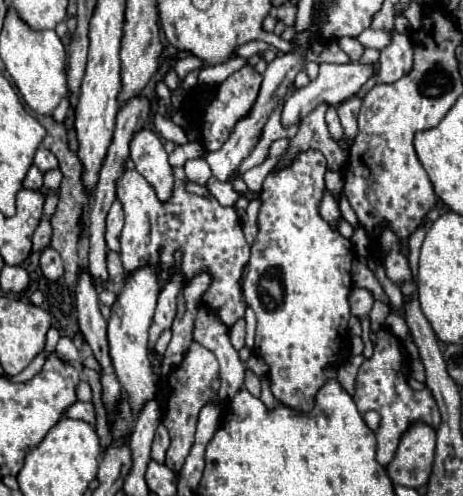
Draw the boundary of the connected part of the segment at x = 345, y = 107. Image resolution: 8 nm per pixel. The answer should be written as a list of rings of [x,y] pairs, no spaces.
[[[352,98],[344,104],[338,106],[338,116],[340,116],[340,122],[342,122],[342,128],[344,128],[344,136],[348,140],[348,146],[354,142],[356,134],[358,134],[358,126],[356,126],[356,114],[360,110],[360,104],[362,100],[360,98]]]

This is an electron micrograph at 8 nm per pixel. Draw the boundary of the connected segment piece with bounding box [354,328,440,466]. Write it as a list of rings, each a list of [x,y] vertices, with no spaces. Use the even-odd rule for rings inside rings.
[[[382,328],[376,336],[378,336],[378,342],[374,346],[374,354],[368,360],[364,360],[364,364],[358,370],[356,384],[354,384],[354,402],[360,412],[376,410],[380,414],[382,420],[376,430],[376,442],[378,442],[376,460],[382,466],[388,466],[390,460],[394,458],[400,436],[408,430],[408,426],[420,420],[436,428],[440,424],[440,412],[428,388],[418,392],[408,386],[408,368],[400,352],[400,340],[394,336],[394,332],[390,328]]]

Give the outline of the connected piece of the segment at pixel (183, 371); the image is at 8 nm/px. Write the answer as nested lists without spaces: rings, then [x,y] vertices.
[[[192,342],[192,346],[186,352],[186,358],[182,358],[180,366],[174,368],[174,372],[170,372],[168,384],[170,384],[170,396],[168,396],[168,402],[164,406],[162,424],[168,428],[172,442],[170,442],[170,448],[166,450],[166,462],[164,464],[168,468],[172,468],[174,472],[180,472],[180,468],[184,466],[184,460],[192,448],[192,442],[194,442],[198,412],[206,402],[210,402],[216,396],[216,392],[220,388],[216,356],[210,350],[206,350],[204,346],[200,346],[198,342]]]

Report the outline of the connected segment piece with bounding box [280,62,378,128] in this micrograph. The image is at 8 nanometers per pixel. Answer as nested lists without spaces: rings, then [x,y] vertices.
[[[322,62],[322,64],[320,64],[320,74],[318,74],[318,78],[316,78],[314,82],[310,82],[306,88],[298,88],[298,90],[294,90],[292,94],[286,96],[284,108],[282,108],[282,118],[280,118],[280,120],[282,120],[282,126],[288,128],[288,126],[292,126],[292,124],[300,124],[302,118],[306,118],[306,114],[310,114],[310,110],[314,110],[314,108],[316,108],[318,104],[322,104],[322,102],[330,102],[332,106],[338,106],[342,100],[354,96],[354,94],[360,90],[360,86],[362,86],[376,70],[378,70],[378,68],[372,66],[372,64],[360,66],[360,64],[356,64],[356,62],[352,62],[352,64],[326,64],[326,62]]]

